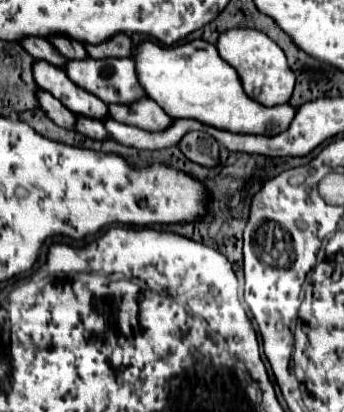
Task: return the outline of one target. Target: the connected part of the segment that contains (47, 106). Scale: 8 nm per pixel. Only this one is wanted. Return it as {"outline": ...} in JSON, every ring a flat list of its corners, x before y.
{"outline":[[37,89,37,101,39,101,39,107,53,119,53,123,65,129,73,129,73,113,53,95,49,95,49,91]]}

